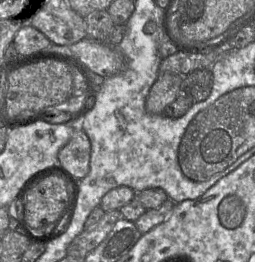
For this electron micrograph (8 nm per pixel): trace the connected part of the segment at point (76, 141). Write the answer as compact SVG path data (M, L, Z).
M78 123L66 145L58 152L58 161L67 171L81 180L90 169L91 143L85 131Z

